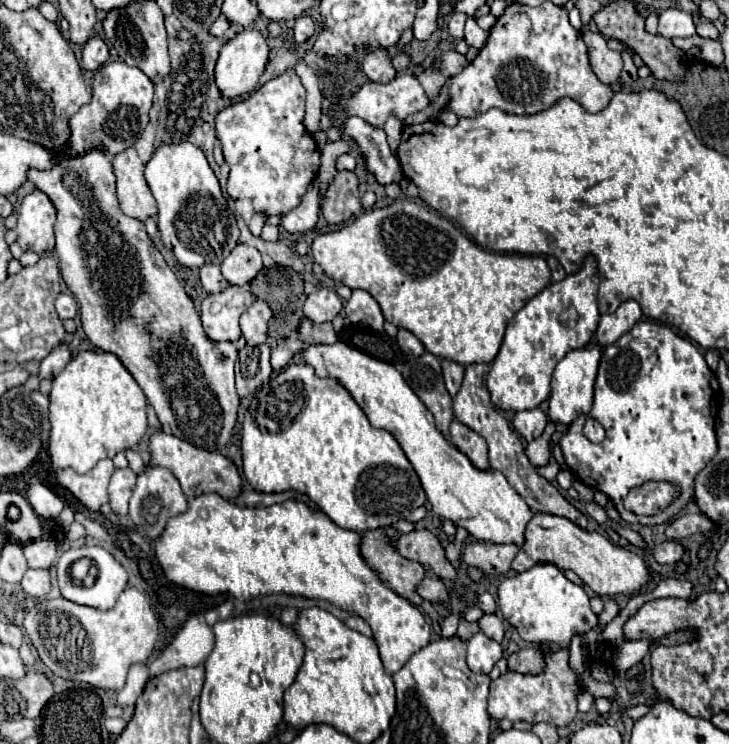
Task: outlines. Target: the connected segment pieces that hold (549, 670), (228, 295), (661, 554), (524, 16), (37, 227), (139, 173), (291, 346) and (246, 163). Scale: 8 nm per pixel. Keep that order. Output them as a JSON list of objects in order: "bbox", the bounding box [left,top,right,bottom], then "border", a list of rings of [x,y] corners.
[{"bbox":[488,649,578,727],"border":[[[568,649],[558,653],[544,653],[544,671],[540,675],[520,675],[508,673],[490,683],[488,695],[488,713],[492,719],[510,719],[510,721],[528,721],[528,723],[552,723],[554,727],[568,725],[576,715],[576,691],[578,679],[568,665]]]},{"bbox":[200,285,252,341],"border":[[[230,285],[220,293],[210,293],[200,305],[200,317],[206,335],[212,341],[238,341],[238,319],[248,303],[252,303],[252,295],[248,295],[244,287]]]},{"bbox":[652,541,684,565],"border":[[[662,541],[662,543],[652,547],[652,555],[660,565],[678,563],[682,559],[682,553],[684,553],[684,547],[680,543],[674,543],[674,541]]]},{"bbox":[442,3,614,119],"border":[[[512,3],[504,11],[504,15],[498,17],[478,57],[460,75],[452,79],[448,87],[448,101],[442,109],[456,113],[456,117],[470,119],[478,117],[480,113],[486,113],[488,109],[500,109],[508,115],[536,115],[552,107],[562,97],[574,97],[574,101],[580,103],[588,113],[598,113],[610,103],[614,93],[592,73],[586,53],[588,51],[582,41],[582,35],[570,25],[568,11],[564,7],[558,7],[554,3],[542,3],[540,7]]]},{"bbox":[18,191,56,253],"border":[[[34,191],[26,195],[18,209],[18,245],[24,251],[46,253],[54,249],[54,221],[56,207],[46,193]]]},{"bbox":[112,147,158,221],"border":[[[130,147],[128,151],[122,151],[112,161],[114,175],[116,175],[116,191],[120,209],[138,221],[146,221],[148,217],[158,215],[156,201],[146,185],[144,179],[144,163],[136,155],[136,149]]]},{"bbox":[270,337,302,373],"border":[[[288,337],[288,339],[278,341],[278,345],[272,349],[272,359],[270,359],[272,369],[276,373],[280,373],[288,363],[292,363],[298,357],[300,351],[302,351],[302,343],[296,337]]]},{"bbox":[216,71,320,217],"border":[[[286,71],[216,115],[216,137],[230,165],[228,195],[250,199],[254,211],[266,217],[296,209],[320,169],[320,149],[304,125],[304,99],[306,89],[300,77]]]}]

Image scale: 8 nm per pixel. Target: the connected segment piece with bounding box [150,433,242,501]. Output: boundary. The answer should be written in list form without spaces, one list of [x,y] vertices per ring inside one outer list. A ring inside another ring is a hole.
[[[154,433],[150,437],[150,455],[152,455],[150,457],[152,465],[166,467],[174,473],[174,477],[182,485],[184,495],[188,495],[188,497],[200,495],[204,491],[216,491],[224,499],[234,501],[242,493],[242,477],[240,477],[236,465],[228,457],[224,457],[222,453],[198,449],[198,447],[194,447],[174,435],[168,435],[168,433]]]

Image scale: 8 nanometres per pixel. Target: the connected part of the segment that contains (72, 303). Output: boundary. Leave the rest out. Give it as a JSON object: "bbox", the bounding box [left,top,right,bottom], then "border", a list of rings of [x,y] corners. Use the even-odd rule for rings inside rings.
{"bbox":[56,293,78,319],"border":[[[60,293],[56,297],[56,313],[60,319],[74,319],[76,313],[78,313],[78,303],[72,295],[66,295],[66,293]]]}

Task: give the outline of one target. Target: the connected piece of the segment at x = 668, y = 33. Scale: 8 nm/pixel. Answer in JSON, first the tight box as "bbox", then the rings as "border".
{"bbox":[658,9,696,39],"border":[[[666,9],[660,13],[658,33],[668,39],[692,37],[692,35],[696,35],[696,25],[694,25],[690,13],[684,13],[682,9]]]}

